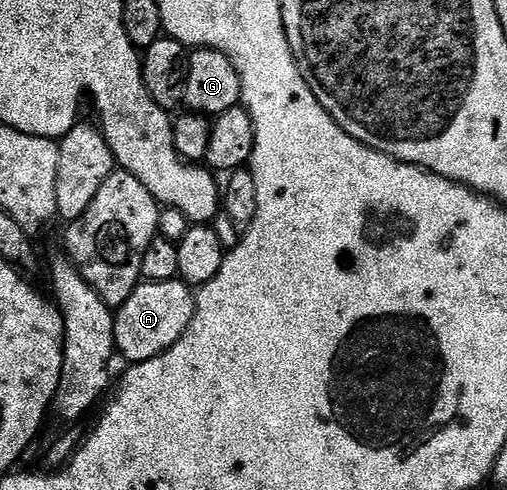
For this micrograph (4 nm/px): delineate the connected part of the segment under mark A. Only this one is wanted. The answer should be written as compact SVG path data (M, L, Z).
M182 280L173 282L140 281L139 287L114 311L115 349L124 354L128 363L153 360L164 354L189 328L195 315L195 294Z

